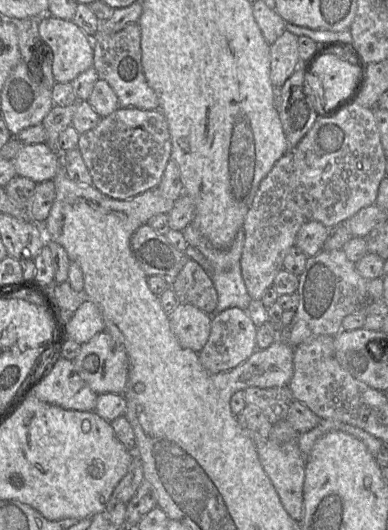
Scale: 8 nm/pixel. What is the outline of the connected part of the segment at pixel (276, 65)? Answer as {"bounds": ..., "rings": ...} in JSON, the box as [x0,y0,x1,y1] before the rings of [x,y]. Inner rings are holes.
{"bounds":[270,30,300,87],"rings":[[[288,30],[270,45],[270,79],[275,87],[282,87],[285,81],[300,66],[298,37]]]}

